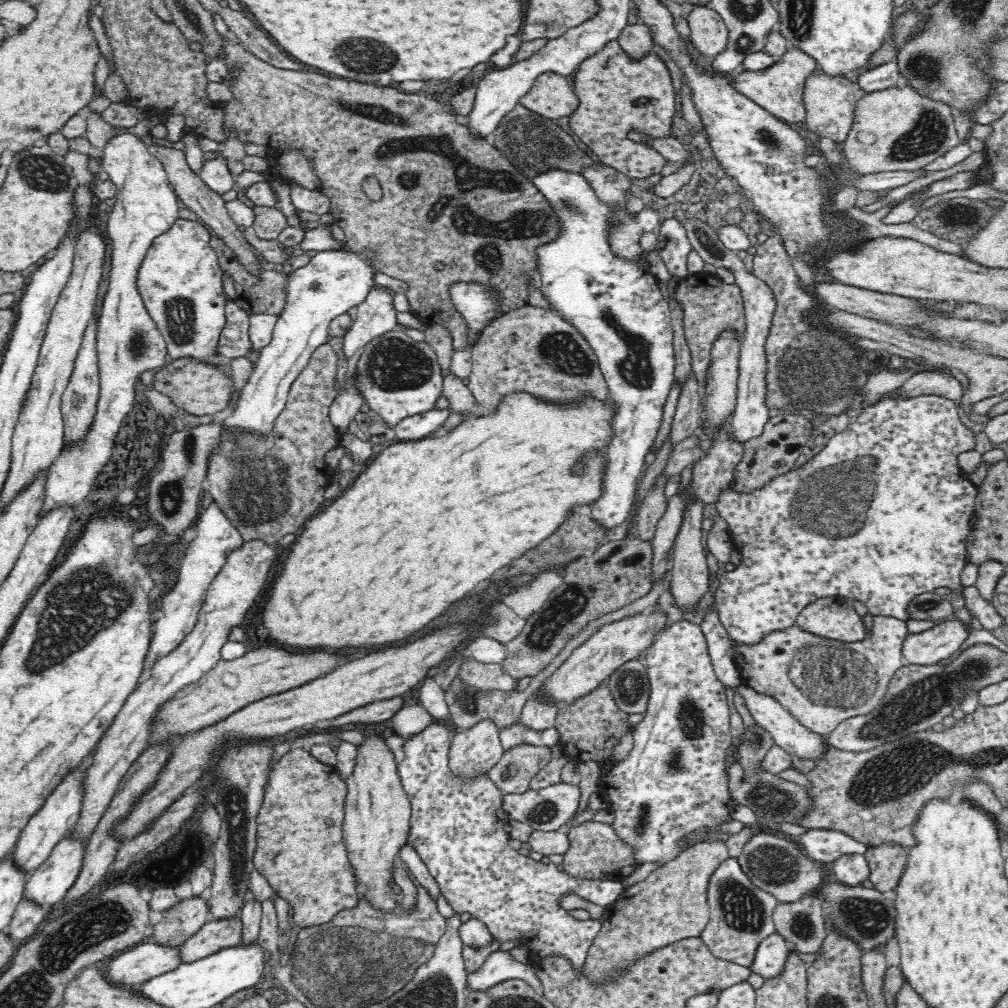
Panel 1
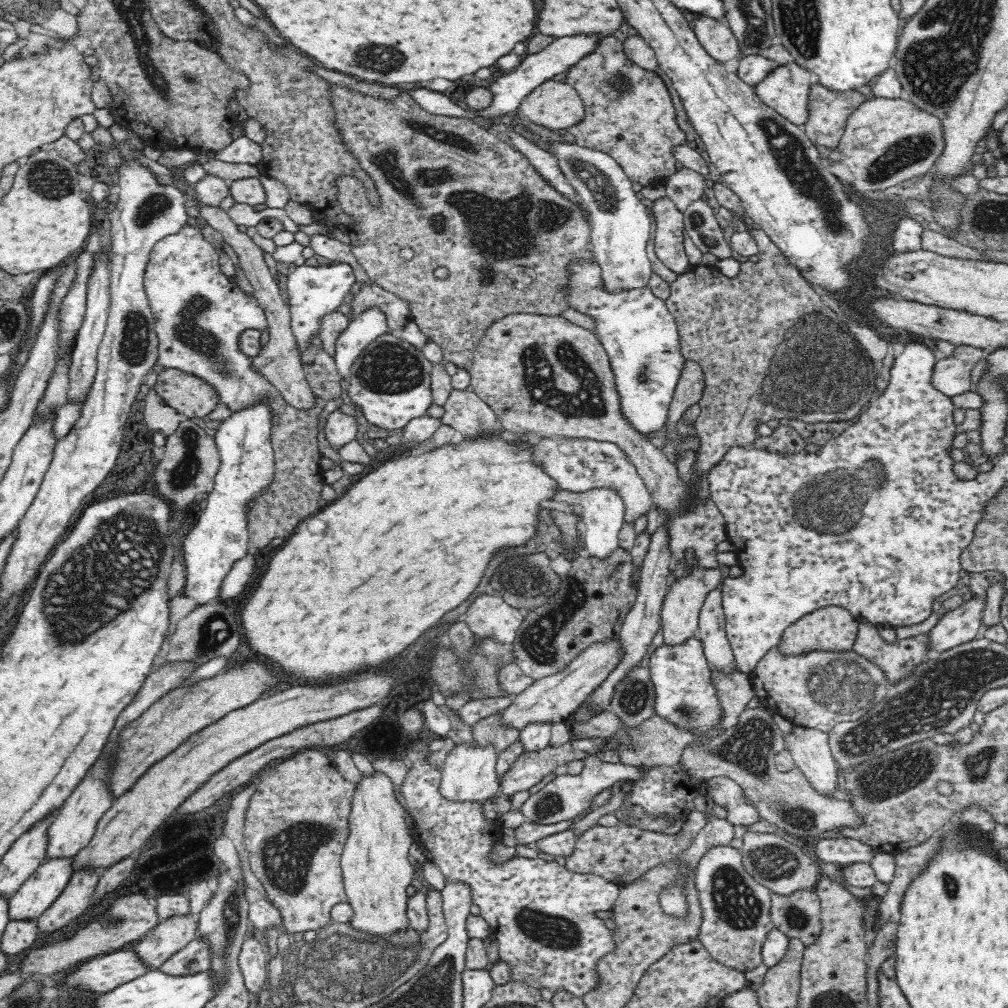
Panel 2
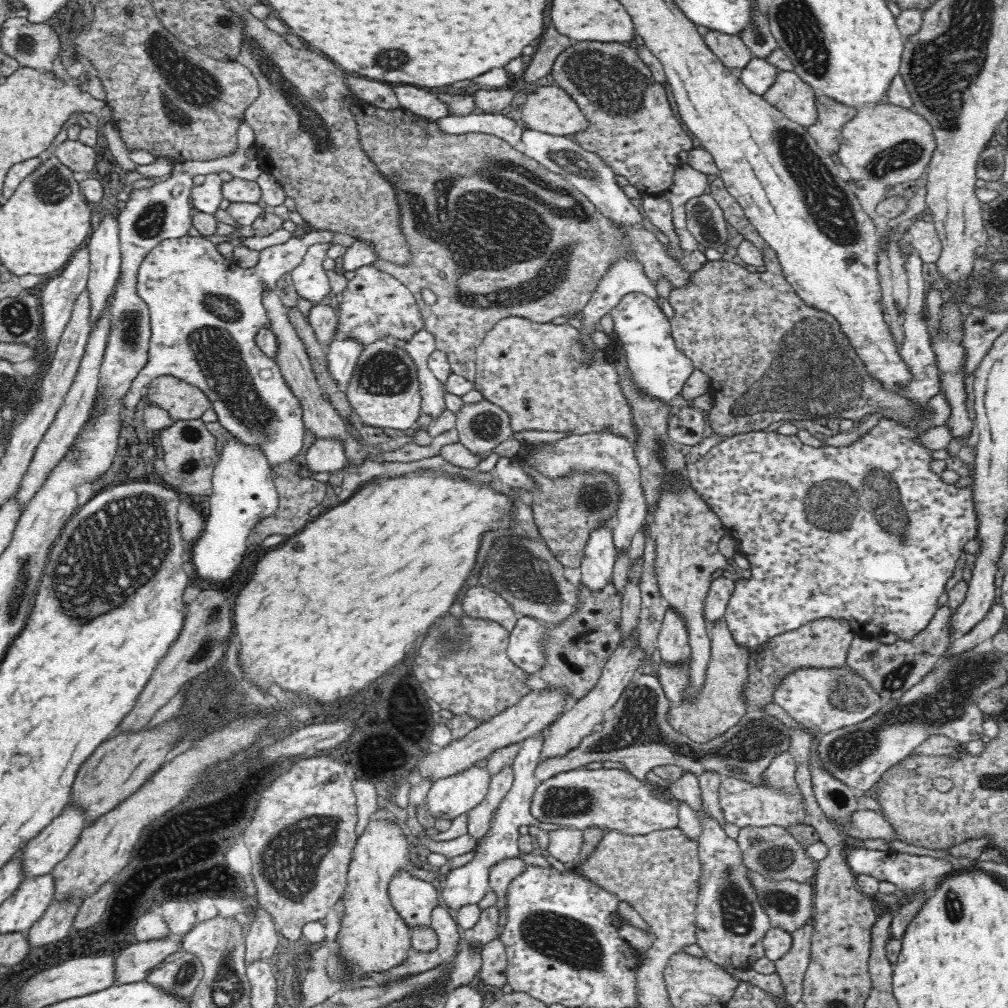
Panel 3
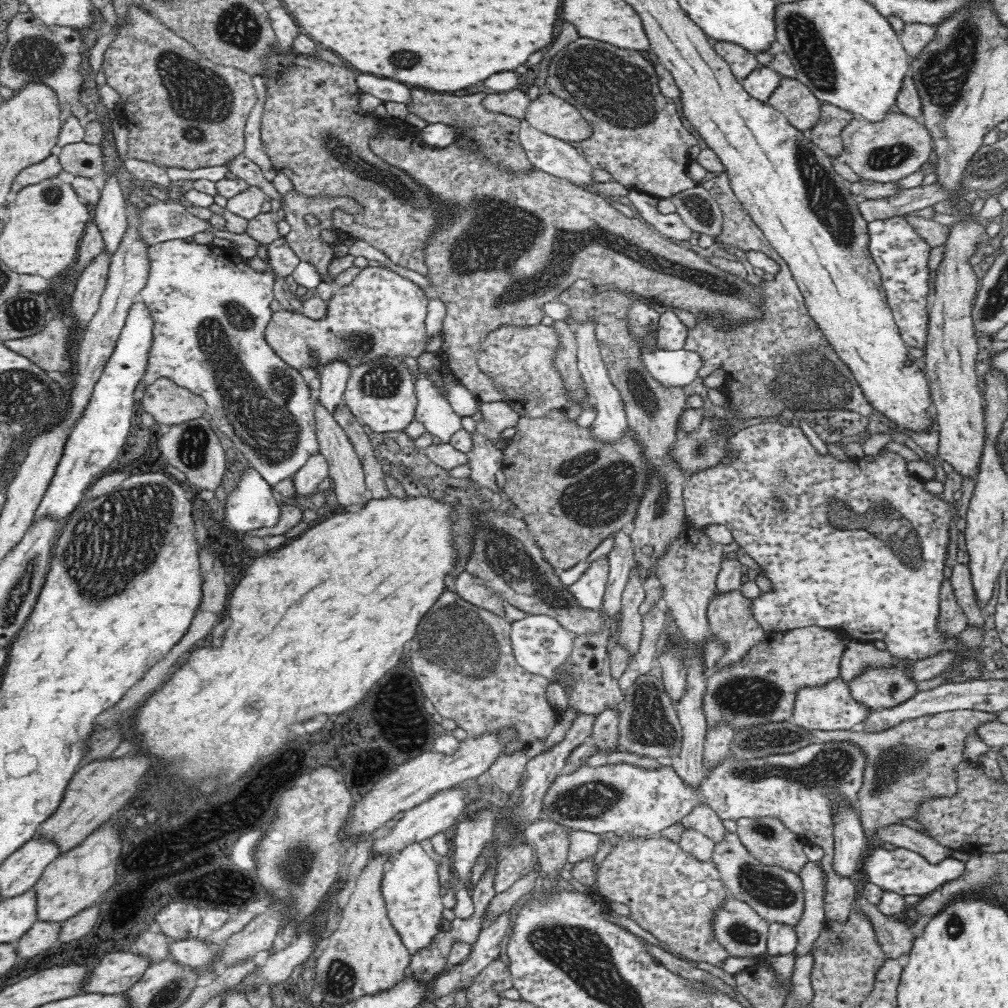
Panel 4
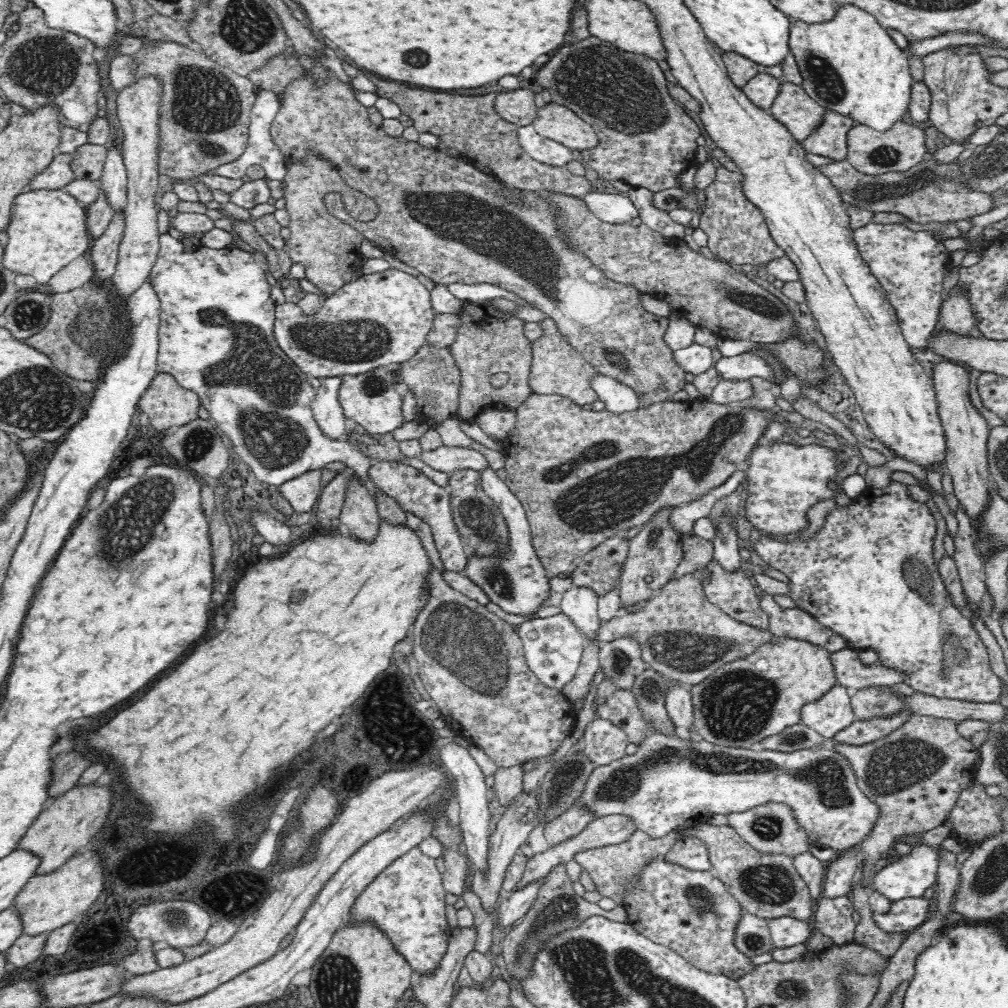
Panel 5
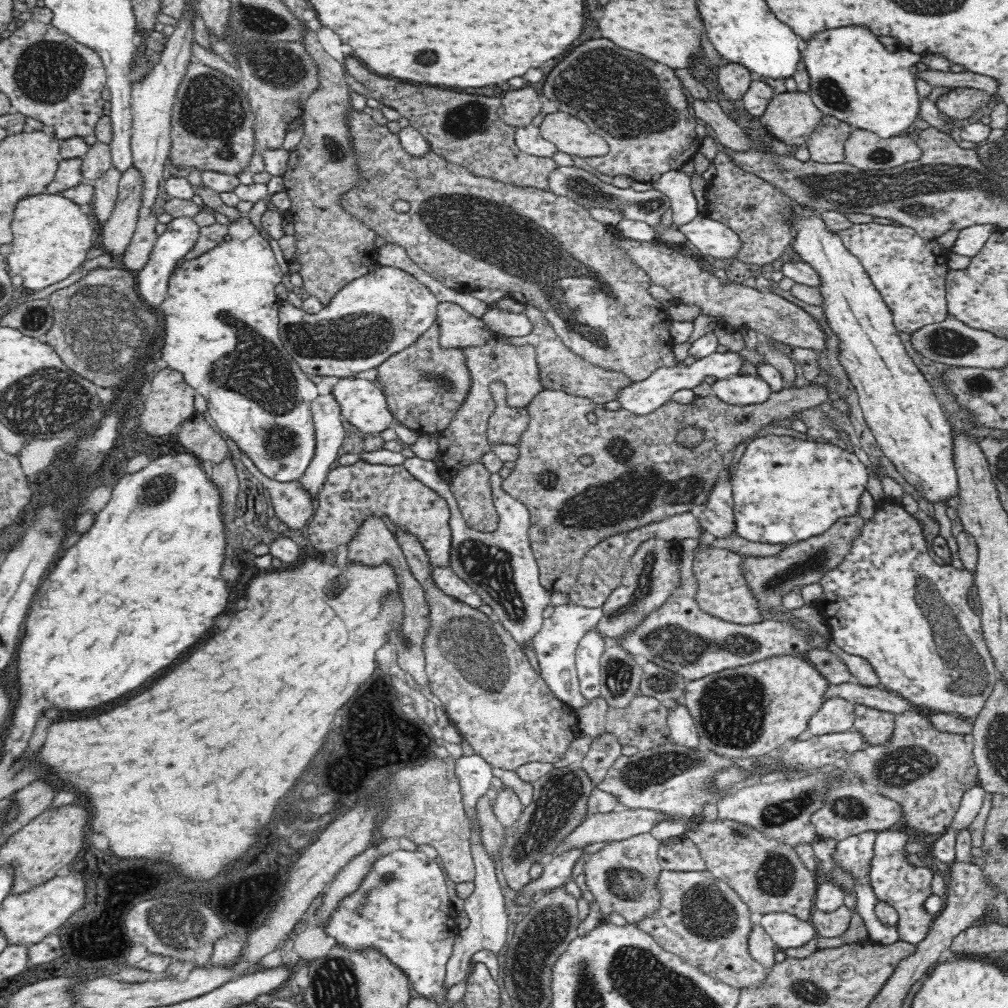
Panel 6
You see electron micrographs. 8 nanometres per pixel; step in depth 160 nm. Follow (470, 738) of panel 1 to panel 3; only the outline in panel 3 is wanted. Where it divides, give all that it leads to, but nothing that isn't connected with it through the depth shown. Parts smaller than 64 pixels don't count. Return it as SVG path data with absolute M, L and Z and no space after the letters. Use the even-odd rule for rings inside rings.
M485 766L470 768L435 780L427 793L428 814L452 821L472 811L487 796L491 774Z

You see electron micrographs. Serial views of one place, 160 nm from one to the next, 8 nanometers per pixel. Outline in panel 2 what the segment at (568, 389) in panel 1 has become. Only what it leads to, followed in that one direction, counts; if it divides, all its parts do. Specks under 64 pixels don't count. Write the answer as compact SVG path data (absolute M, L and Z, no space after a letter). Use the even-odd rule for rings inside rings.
M512 313L512 316L506 316L501 320L493 322L490 328L487 329L487 332L483 335L483 338L480 339L480 343L476 346L475 354L473 355L472 360L472 368L470 368L469 373L471 376L471 385L472 392L474 392L480 399L482 399L488 406L496 413L496 418L500 421L501 426L504 428L506 432L513 435L525 434L535 438L540 438L540 436L552 436L556 434L556 436L569 436L570 438L585 438L606 442L613 442L617 444L618 447L627 455L630 459L630 462L637 469L637 473L641 476L645 485L648 487L650 494L653 498L653 503L657 504L659 508L661 508L661 512L663 513L663 518L667 516L667 524L669 524L668 532L669 532L669 545L673 554L673 564L672 564L672 572L670 576L671 580L676 580L676 578L680 578L680 576L684 576L686 574L686 565L684 565L684 552L688 550L693 550L695 554L695 560L697 560L697 564L703 566L704 568L718 568L718 561L716 561L716 554L714 553L714 548L716 548L717 544L720 542L724 542L724 540L729 540L727 537L727 528L725 518L722 516L722 513L718 511L718 507L714 504L714 501L708 501L707 504L699 504L696 503L693 511L688 511L687 513L680 513L680 506L682 506L682 500L686 498L686 481L682 481L678 479L678 468L673 463L670 463L666 456L662 454L658 448L654 447L644 435L640 435L628 421L624 420L624 415L622 415L622 411L620 411L620 400L617 396L616 384L614 382L614 371L610 367L610 360L608 354L604 351L602 344L599 342L595 334L586 330L586 328L580 328L580 326L576 326L576 324L572 324L568 320L564 320L562 316L549 316L549 315L536 315L532 313Z

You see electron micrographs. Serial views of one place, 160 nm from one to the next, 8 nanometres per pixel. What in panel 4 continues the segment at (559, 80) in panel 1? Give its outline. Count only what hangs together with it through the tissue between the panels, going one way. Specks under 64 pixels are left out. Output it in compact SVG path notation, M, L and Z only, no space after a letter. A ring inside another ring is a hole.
M551 92L540 93L530 101L524 120L540 132L566 142L580 142L592 134L591 124L575 106Z

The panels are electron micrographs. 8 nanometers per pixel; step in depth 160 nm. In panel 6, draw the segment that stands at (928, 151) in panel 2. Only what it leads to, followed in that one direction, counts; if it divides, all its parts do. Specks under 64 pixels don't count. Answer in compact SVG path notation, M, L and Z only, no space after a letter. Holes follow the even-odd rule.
M854 128L845 142L845 162L862 170L888 170L918 160L923 149L913 134L882 138Z

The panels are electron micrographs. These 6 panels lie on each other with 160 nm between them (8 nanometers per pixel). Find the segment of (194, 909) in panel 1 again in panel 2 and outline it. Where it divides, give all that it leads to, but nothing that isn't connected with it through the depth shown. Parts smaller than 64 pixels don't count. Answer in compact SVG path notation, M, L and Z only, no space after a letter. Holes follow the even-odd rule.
M178 914L176 916L170 916L166 920L160 920L154 928L141 939L138 946L132 948L136 950L136 955L140 955L140 959L151 966L151 968L159 968L160 965L167 962L176 952L179 952L182 948L185 948L191 940L197 938L198 928L198 916L194 914Z

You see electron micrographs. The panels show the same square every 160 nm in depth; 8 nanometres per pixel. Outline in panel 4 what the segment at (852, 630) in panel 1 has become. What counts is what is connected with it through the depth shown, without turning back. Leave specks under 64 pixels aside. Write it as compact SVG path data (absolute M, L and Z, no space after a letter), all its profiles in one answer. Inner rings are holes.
M820 626L795 628L766 636L739 663L708 676L703 698L703 713L708 726L727 720L732 728L740 730L746 726L791 719L798 688L822 686L840 676L840 661L846 644L848 639L840 632Z

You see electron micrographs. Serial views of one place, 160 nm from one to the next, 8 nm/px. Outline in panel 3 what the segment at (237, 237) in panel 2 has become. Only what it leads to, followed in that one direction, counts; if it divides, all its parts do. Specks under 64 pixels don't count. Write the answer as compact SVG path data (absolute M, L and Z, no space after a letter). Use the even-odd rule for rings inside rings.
M264 286L262 305L266 309L267 322L270 323L271 327L270 330L276 336L278 343L274 360L278 364L278 367L280 367L280 374L282 374L286 385L290 388L294 396L296 396L300 407L302 407L302 420L304 421L305 428L309 428L318 439L326 438L326 436L343 438L348 461L352 461L352 463L364 461L368 454L372 453L371 447L366 443L360 444L350 437L350 434L348 434L344 427L341 414L332 406L332 403L328 403L328 400L324 398L303 340L298 337L298 332L294 329L292 320L288 315L288 309L284 307L282 301L280 301L280 297L276 295L274 288Z

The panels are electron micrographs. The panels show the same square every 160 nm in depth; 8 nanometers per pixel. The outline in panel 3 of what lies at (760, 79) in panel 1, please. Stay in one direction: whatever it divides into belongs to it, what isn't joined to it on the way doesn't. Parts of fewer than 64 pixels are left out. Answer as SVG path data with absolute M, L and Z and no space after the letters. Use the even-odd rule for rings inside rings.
M777 70L772 86L762 96L788 119L802 126L809 127L816 122L815 90L794 70Z

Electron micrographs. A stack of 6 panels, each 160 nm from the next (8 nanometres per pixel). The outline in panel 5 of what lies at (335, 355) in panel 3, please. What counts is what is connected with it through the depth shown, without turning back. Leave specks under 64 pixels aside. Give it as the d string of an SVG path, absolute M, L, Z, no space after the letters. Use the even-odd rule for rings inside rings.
M342 376L321 377L319 380L322 384L312 399L311 411L322 432L332 440L339 440L346 435L347 419L338 397Z

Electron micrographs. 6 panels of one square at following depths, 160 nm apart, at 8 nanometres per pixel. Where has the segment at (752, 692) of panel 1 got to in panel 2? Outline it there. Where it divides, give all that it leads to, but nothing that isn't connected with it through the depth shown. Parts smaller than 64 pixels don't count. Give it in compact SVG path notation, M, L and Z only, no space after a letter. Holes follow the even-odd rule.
M792 725L789 733L782 732L784 748L790 753L808 782L822 795L836 790L836 765L829 745L829 733L816 728Z

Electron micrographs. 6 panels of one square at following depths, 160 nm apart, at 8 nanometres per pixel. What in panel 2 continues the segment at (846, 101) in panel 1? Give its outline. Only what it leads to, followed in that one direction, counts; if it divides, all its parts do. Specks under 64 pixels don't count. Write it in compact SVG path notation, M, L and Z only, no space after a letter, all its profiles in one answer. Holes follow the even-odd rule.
M813 83L810 88L809 118L805 122L805 133L819 146L834 148L839 146L847 119L865 101L867 92L863 90L832 90Z

